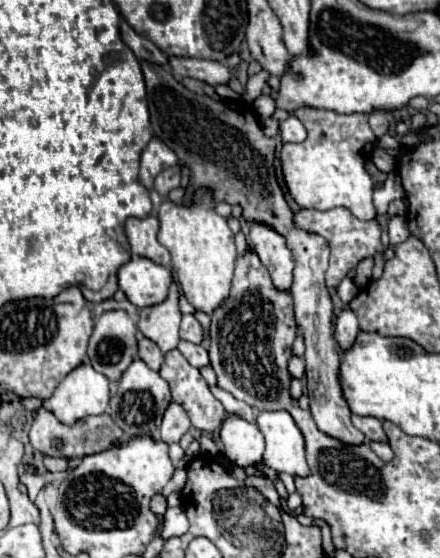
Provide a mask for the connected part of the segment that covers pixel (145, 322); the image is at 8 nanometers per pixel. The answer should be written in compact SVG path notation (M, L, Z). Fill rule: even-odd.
M173 281L169 295L163 303L141 309L137 327L145 337L157 343L161 353L167 353L175 349L179 343L179 323L181 323L179 287Z

